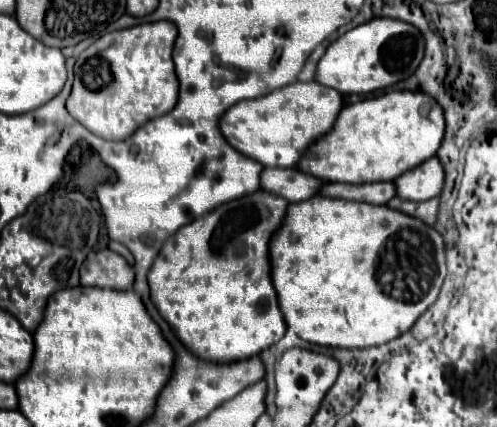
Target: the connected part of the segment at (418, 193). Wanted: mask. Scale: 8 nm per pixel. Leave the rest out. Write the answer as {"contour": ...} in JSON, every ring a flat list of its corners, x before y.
{"contour":[[437,157,427,159,427,163,421,163,419,167,399,175,399,179,393,181,397,189,397,197,409,199,409,201,427,201,439,195,443,187,443,165]]}

